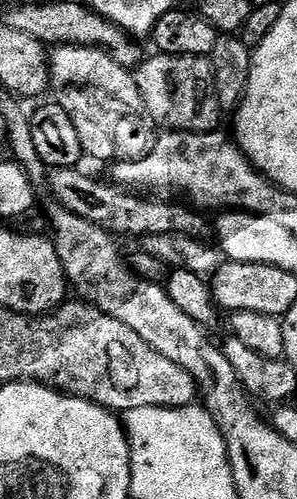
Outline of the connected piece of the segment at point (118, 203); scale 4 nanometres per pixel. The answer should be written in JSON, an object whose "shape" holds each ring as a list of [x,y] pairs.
{"shape":[[[57,168],[48,175],[47,183],[53,189],[56,205],[67,208],[75,212],[75,216],[83,216],[83,220],[91,220],[91,224],[99,224],[104,230],[109,231],[114,236],[121,234],[135,234],[138,239],[146,239],[159,234],[178,234],[179,236],[191,236],[192,238],[204,239],[205,233],[210,233],[211,226],[205,223],[206,215],[190,208],[188,205],[180,206],[177,200],[158,200],[153,196],[138,196],[128,189],[122,188],[116,184],[110,184],[108,181],[96,182],[89,174],[84,174],[81,168]]]}

